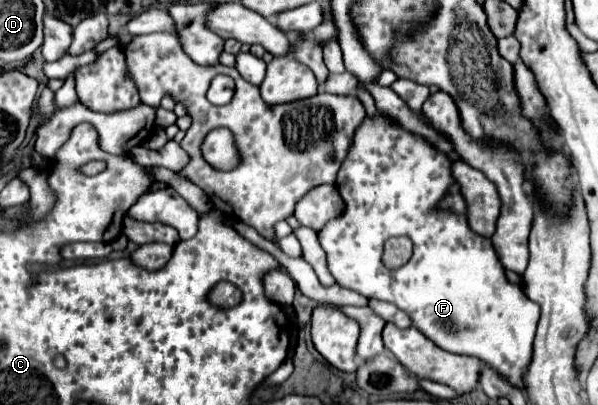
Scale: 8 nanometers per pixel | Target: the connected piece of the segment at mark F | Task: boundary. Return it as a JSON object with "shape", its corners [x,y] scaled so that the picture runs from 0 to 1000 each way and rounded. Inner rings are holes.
{"shape":[[[630,284],[627,294],[610,289],[594,328],[584,383],[564,427],[564,462],[577,491],[577,521],[533,570],[533,595],[547,625],[550,669],[570,709],[590,714],[614,738],[661,748],[731,857],[751,872],[798,881],[828,911],[838,936],[875,960],[875,921],[891,877],[901,758],[875,723],[871,704],[858,704],[844,689],[844,664],[831,649],[821,590],[791,575],[774,531],[727,516],[758,452],[751,412],[754,398],[717,363],[711,343],[691,338],[640,284]],[[667,580],[684,580],[691,590],[691,630],[667,664],[640,664],[640,600]]]}

